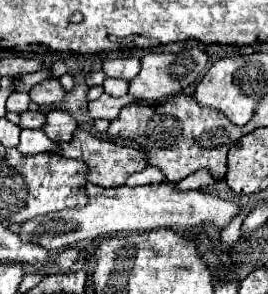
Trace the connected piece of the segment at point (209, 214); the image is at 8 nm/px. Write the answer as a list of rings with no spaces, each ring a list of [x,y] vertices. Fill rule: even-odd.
[[[87,182],[83,188],[87,188],[87,198],[89,202],[83,208],[67,208],[63,212],[53,212],[47,216],[37,216],[35,220],[27,220],[21,224],[19,230],[19,238],[23,242],[31,242],[31,244],[39,244],[49,252],[57,252],[59,248],[67,248],[73,242],[79,240],[95,240],[99,236],[107,236],[107,234],[115,234],[115,232],[147,232],[147,230],[157,230],[157,228],[173,228],[173,230],[185,230],[189,226],[199,226],[199,224],[213,224],[217,228],[225,228],[237,214],[243,212],[243,204],[239,202],[227,202],[221,198],[215,198],[211,194],[203,194],[199,190],[177,190],[173,188],[171,182],[159,182],[159,184],[147,184],[147,186],[119,186],[119,188],[101,188],[95,186],[91,182]]]

